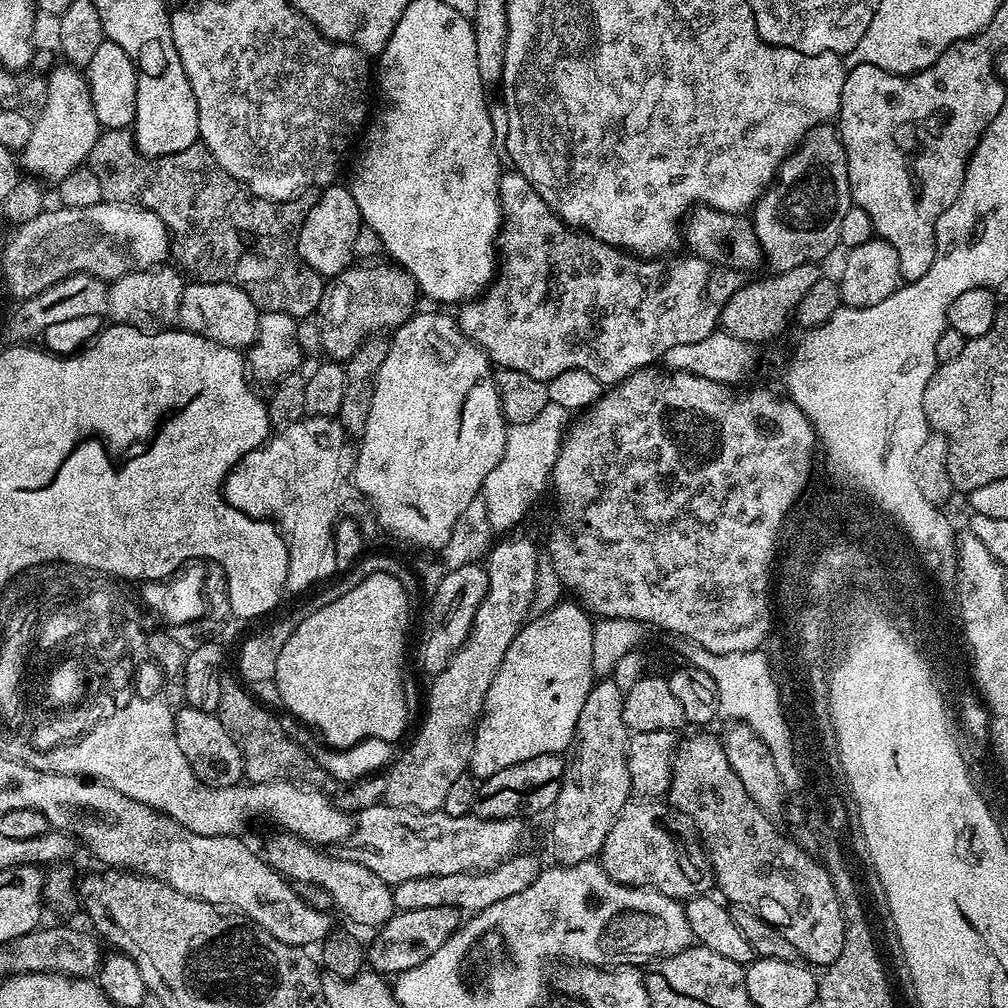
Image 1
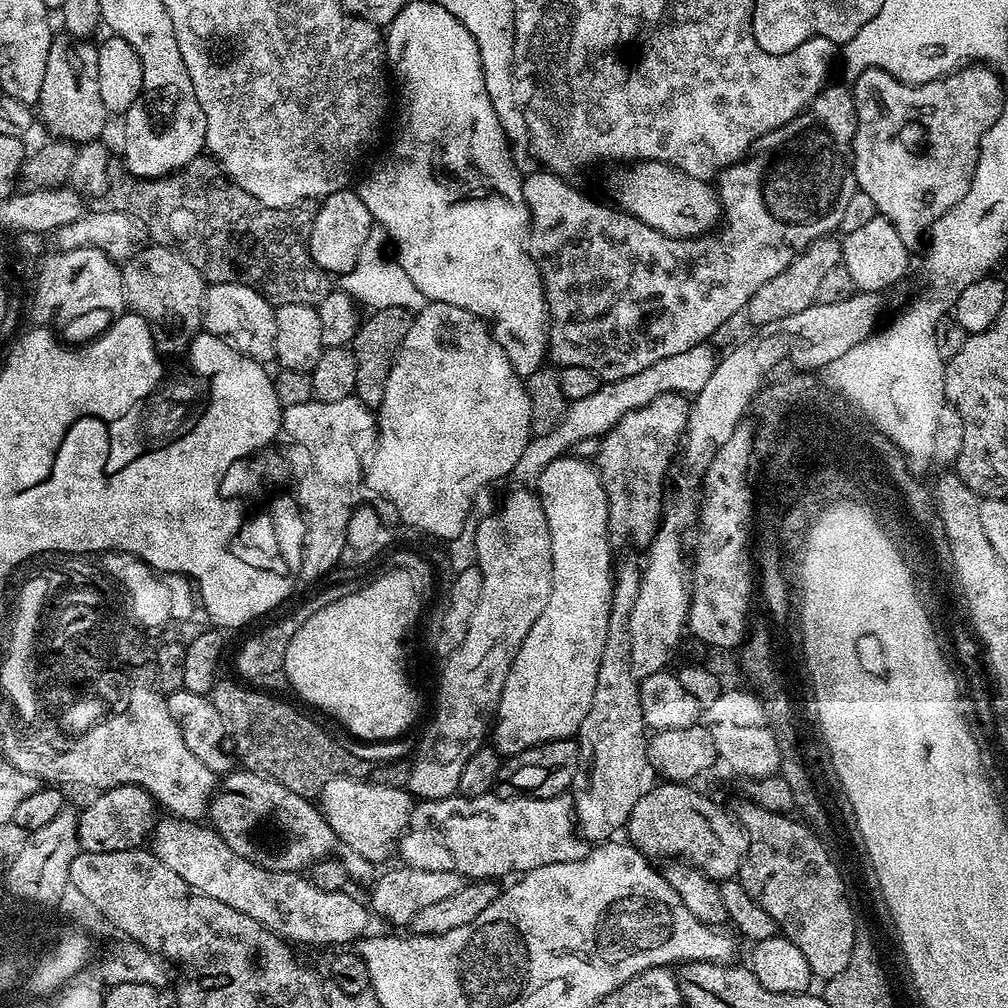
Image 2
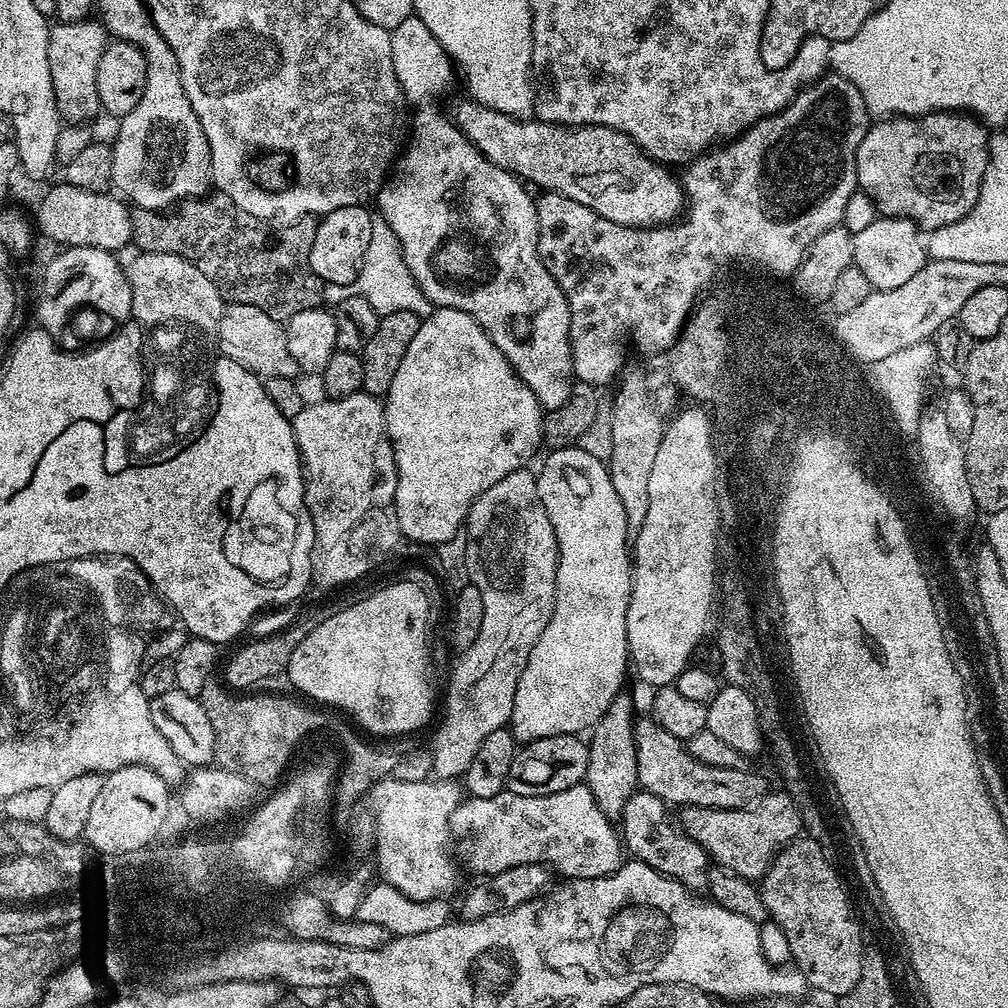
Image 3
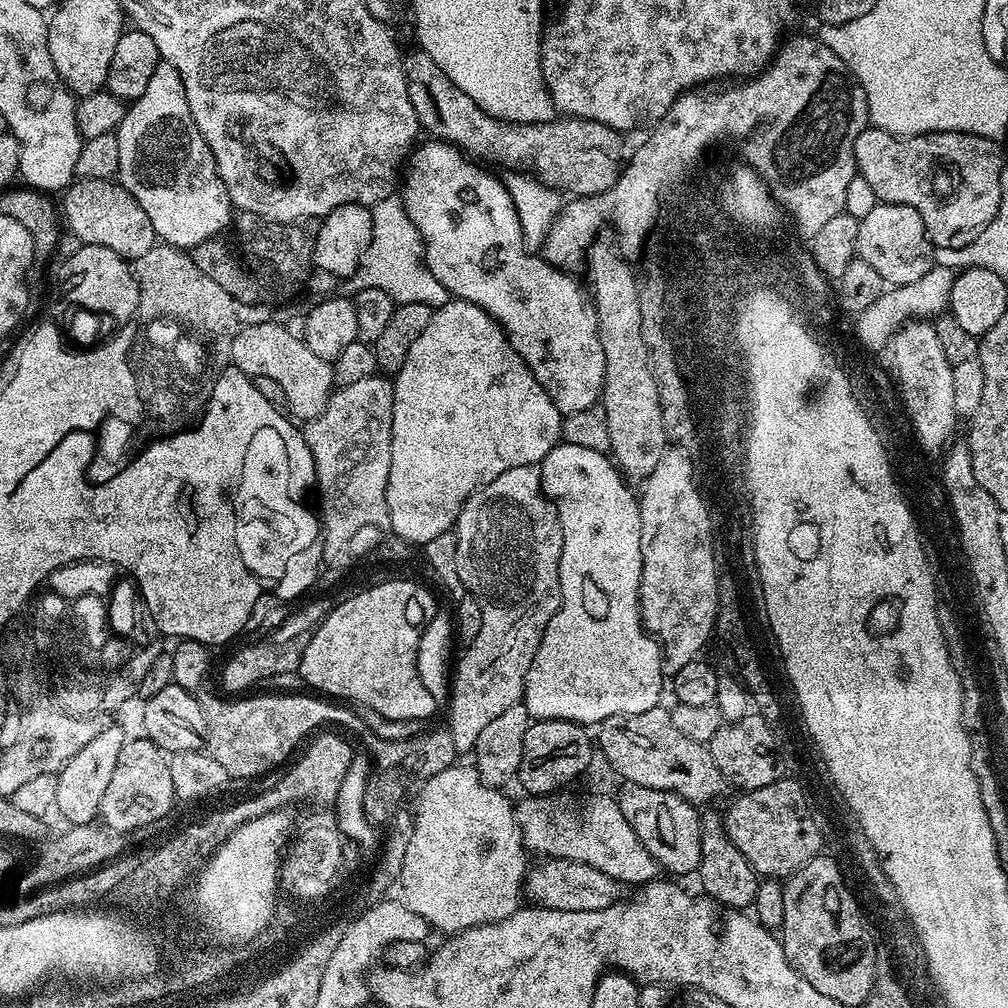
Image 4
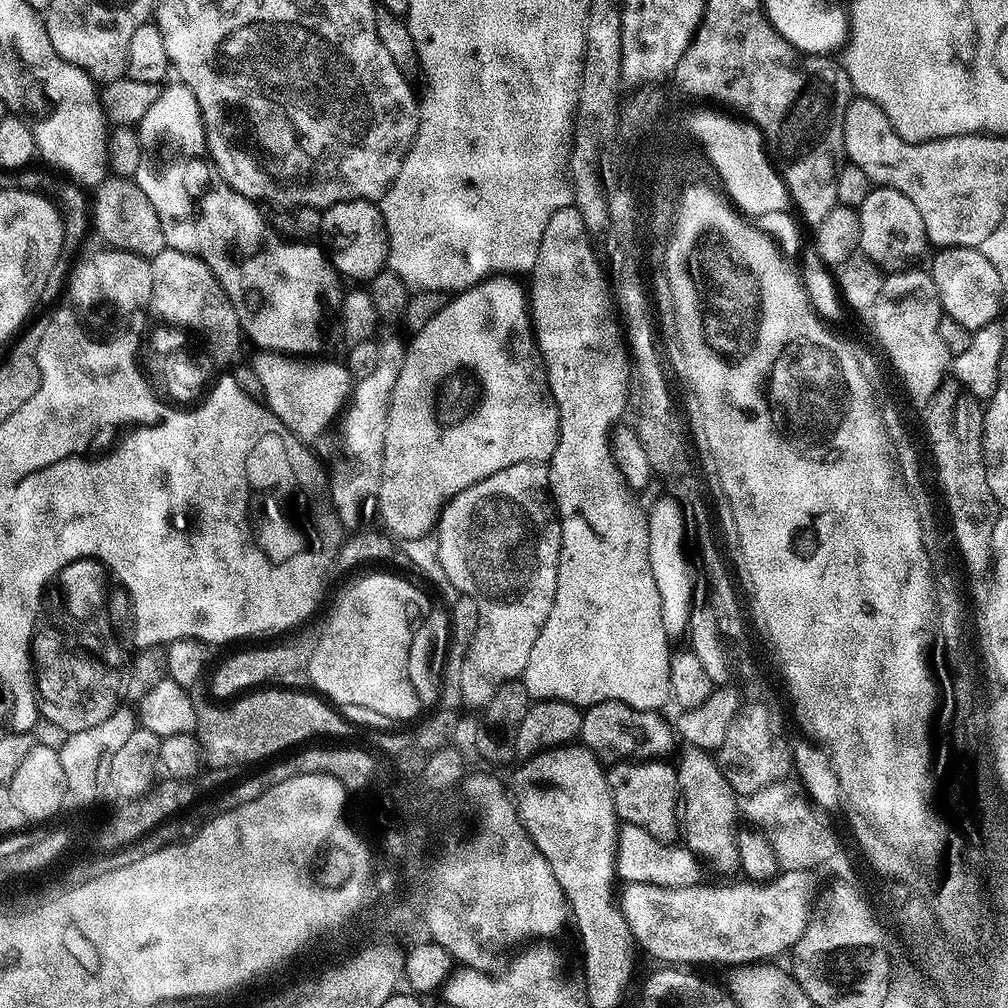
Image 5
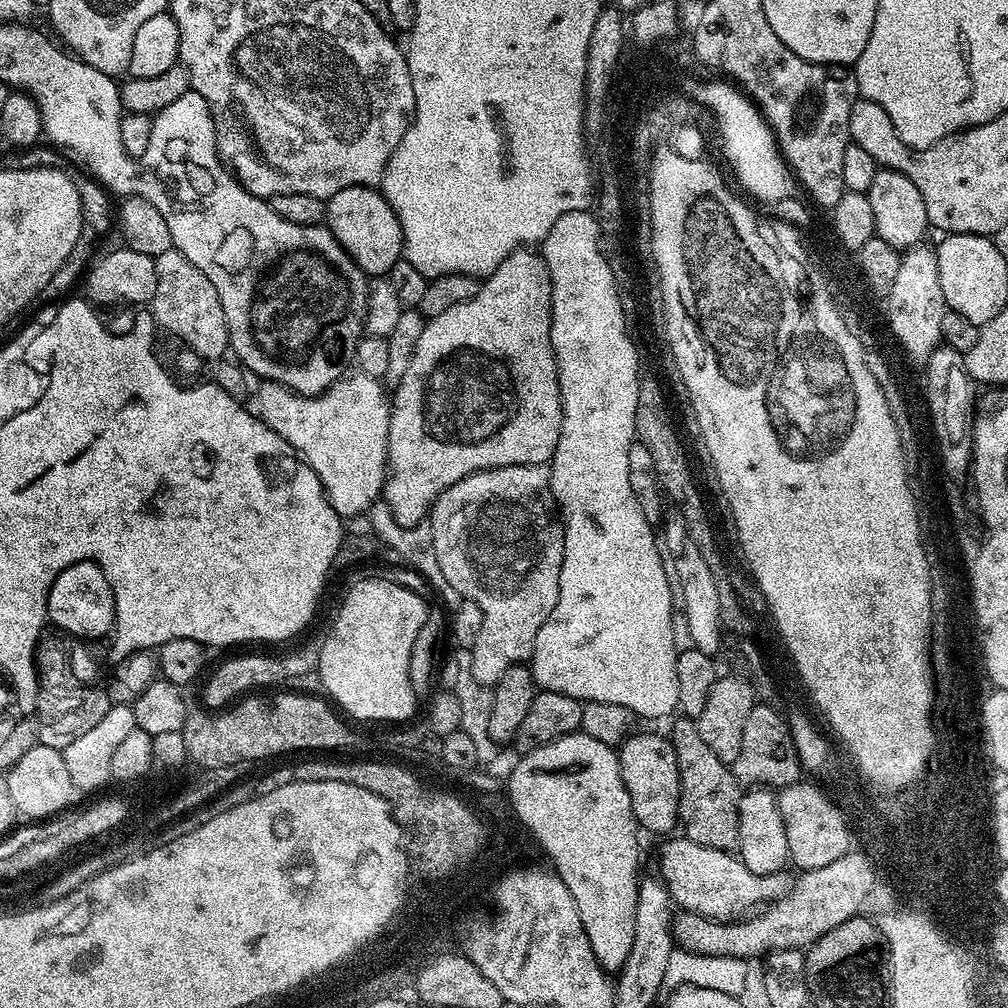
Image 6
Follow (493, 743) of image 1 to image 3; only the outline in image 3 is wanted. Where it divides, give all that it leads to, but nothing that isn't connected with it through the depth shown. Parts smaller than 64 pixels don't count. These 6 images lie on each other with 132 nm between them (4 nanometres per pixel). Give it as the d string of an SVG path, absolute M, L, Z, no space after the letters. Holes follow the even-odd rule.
M573 446L549 451L544 465L536 472L538 498L542 498L550 526L554 526L560 561L556 571L554 614L550 614L546 630L538 634L538 642L534 642L530 658L526 658L526 670L518 678L518 690L514 690L510 731L521 745L547 736L587 733L606 714L610 702L621 695L624 675L630 672L626 610L632 593L634 560L630 555L628 519L614 491L614 482L610 482L607 463L582 449Z

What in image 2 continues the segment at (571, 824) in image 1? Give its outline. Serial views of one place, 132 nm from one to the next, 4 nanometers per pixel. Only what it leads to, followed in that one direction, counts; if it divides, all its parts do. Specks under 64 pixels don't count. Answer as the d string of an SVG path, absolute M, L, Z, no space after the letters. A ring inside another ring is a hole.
M624 560L614 568L612 585L612 605L610 622L606 622L606 646L602 646L602 662L598 662L598 682L594 682L594 702L590 702L590 714L582 718L578 733L578 766L572 779L570 795L574 823L579 835L588 842L604 842L616 831L623 829L630 818L630 810L638 803L638 798L654 786L656 775L648 762L648 741L646 725L640 706L640 685L632 677L630 670L630 610L634 610L634 601L638 598L641 565L632 560Z

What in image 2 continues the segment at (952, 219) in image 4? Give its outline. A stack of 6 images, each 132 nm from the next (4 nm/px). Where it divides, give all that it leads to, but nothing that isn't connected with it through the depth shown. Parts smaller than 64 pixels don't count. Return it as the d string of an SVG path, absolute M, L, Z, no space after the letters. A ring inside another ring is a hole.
M968 64L937 80L919 85L904 84L892 77L890 73L882 71L881 68L867 68L855 77L853 84L856 85L851 85L850 91L856 107L856 133L852 139L852 173L856 175L857 189L870 196L877 213L892 223L894 230L898 232L898 238L902 238L906 247L910 250L916 250L920 244L920 239L923 236L925 239L926 233L931 229L935 220L942 218L942 214L946 214L946 210L953 208L966 194L966 190L970 190L970 182L974 178L974 170L977 168L981 138L1001 116L1002 106L1006 103L1002 84L999 78L988 69L988 66L982 64Z

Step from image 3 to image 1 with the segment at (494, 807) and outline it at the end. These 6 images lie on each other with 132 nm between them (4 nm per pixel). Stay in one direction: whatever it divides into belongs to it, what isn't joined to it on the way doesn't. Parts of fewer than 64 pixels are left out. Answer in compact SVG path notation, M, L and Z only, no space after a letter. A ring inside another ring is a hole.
M383 802L359 813L352 835L343 841L342 855L374 870L378 878L395 886L410 878L496 868L521 851L524 824L520 818L485 820L475 814L455 816L443 810L419 812L416 808L395 808Z

